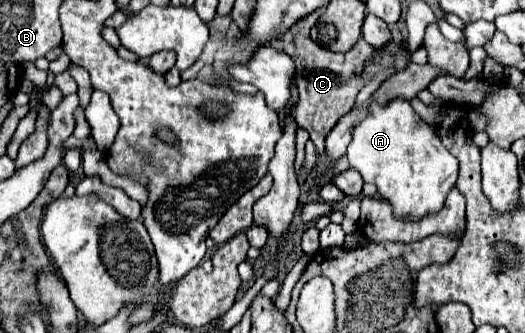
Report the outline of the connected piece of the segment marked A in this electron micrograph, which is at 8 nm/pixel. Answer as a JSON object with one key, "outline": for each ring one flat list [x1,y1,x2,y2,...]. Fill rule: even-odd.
{"outline":[[404,99,390,101,384,107,372,105,370,115,354,129,346,155,348,155,350,167,356,169,366,183,374,183,378,187,380,197,392,205,394,217,402,221,408,221,408,219,418,221,424,215,438,213,444,207,448,191,454,187,458,179,458,159,452,153,448,153,448,149,436,137,434,129,426,125,420,119,420,115,410,107,410,103]]}

